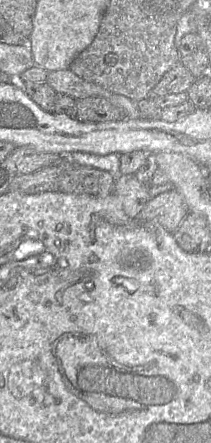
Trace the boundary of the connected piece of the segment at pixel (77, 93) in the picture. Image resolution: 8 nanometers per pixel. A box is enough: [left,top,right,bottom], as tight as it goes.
[46,69,113,100]

